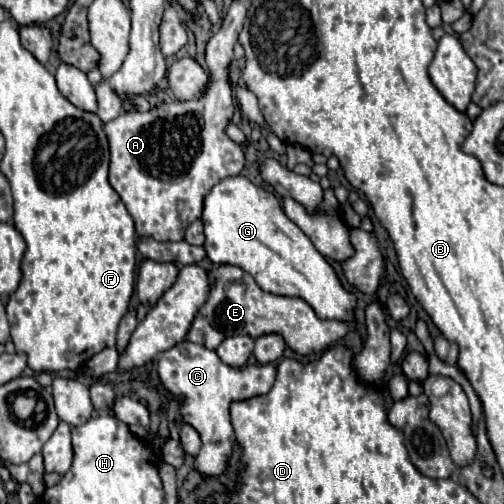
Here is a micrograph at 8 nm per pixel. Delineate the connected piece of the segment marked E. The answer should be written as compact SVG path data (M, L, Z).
M218 266L208 272L212 278L210 294L204 306L196 312L194 322L186 334L188 342L216 350L224 338L230 336L250 336L252 340L264 334L282 334L286 348L300 356L320 354L328 350L334 342L342 340L346 334L356 330L356 318L352 320L322 320L316 316L312 306L302 298L276 296L264 292L254 278L238 266Z

